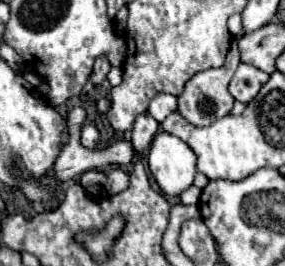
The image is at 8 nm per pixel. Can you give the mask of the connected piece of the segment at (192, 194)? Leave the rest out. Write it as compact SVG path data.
M191 186L179 196L179 203L183 205L196 205L199 203L202 190Z

